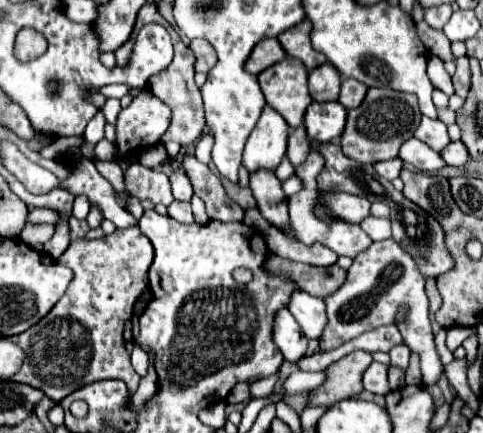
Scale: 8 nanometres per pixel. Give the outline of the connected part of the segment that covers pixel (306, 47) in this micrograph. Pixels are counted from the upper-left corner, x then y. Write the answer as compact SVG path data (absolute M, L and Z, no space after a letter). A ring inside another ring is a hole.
M304 20L304 22L292 26L290 30L282 32L278 36L278 40L280 40L280 44L282 44L282 48L286 50L288 56L302 60L308 70L314 70L316 66L322 66L326 62L326 56L322 56L320 52L316 52L312 48L310 30L312 30L310 20Z

